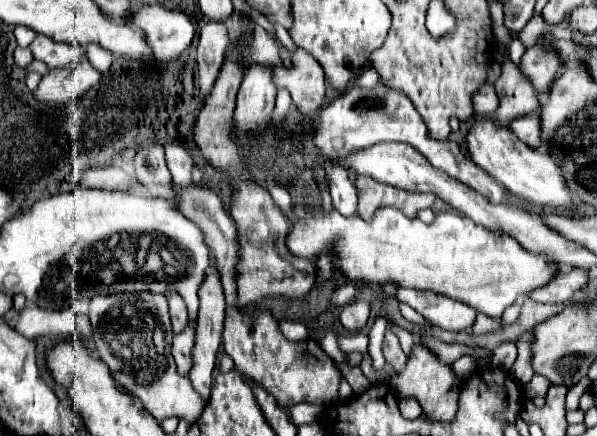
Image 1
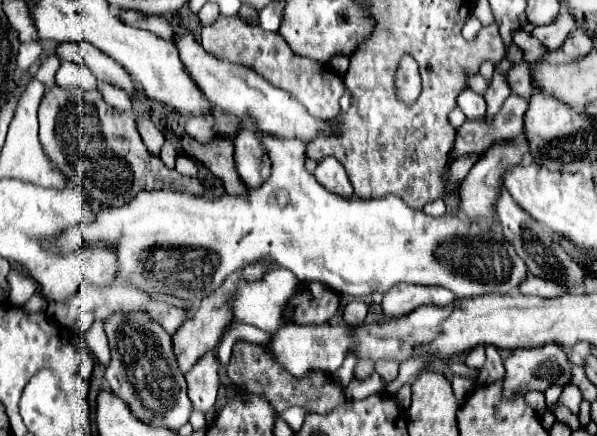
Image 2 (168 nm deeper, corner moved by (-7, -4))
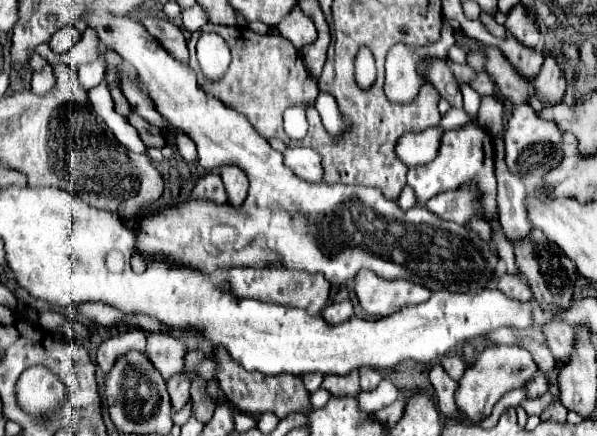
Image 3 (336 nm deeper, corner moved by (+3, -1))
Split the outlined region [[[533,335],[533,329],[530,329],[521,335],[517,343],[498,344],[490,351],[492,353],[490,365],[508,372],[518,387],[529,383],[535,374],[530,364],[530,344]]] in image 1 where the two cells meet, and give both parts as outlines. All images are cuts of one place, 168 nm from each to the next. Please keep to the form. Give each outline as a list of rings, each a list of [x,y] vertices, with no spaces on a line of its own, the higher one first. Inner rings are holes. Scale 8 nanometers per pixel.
[[[533,329],[528,330],[521,335],[521,339],[516,343],[518,348],[518,356],[513,363],[513,367],[508,371],[509,376],[515,380],[518,387],[530,382],[533,378],[535,371],[533,371],[532,365],[530,364],[530,344],[533,338]]]
[[[505,342],[498,344],[491,351],[492,359],[490,365],[493,367],[500,368],[501,370],[508,372],[513,367],[518,356],[518,348],[516,343]]]

